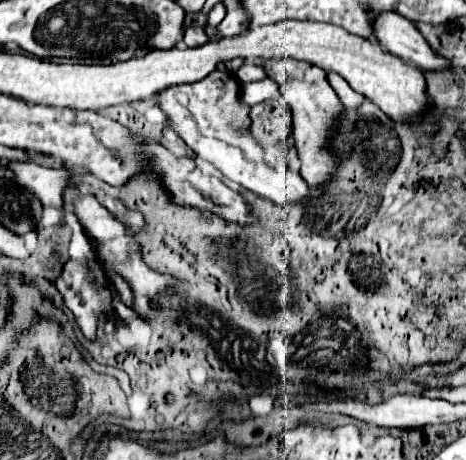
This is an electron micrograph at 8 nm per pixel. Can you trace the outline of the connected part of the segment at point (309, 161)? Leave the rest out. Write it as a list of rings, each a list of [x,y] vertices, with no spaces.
[[[265,59],[263,69],[269,79],[279,83],[281,95],[293,111],[293,121],[295,121],[293,139],[295,139],[295,147],[297,147],[297,157],[301,161],[301,169],[299,169],[301,177],[309,183],[309,187],[319,187],[319,185],[331,181],[331,173],[335,171],[333,165],[337,165],[337,163],[331,163],[331,157],[327,157],[327,153],[323,153],[325,151],[323,139],[327,139],[327,135],[331,133],[335,115],[339,111],[343,111],[343,105],[341,105],[337,93],[327,83],[325,71],[319,69],[317,65],[307,65],[307,61],[291,61],[291,59]]]

